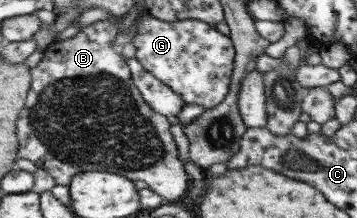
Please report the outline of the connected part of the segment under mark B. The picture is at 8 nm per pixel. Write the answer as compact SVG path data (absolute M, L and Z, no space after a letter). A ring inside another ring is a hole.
M105 19L81 28L70 38L52 40L46 47L41 61L31 69L32 90L17 125L19 157L46 170L58 185L69 187L73 177L81 172L113 172L129 176L129 180L143 180L164 201L177 202L187 196L191 177L179 158L179 148L171 134L171 122L144 99L125 57L111 45L119 32L117 20Z

